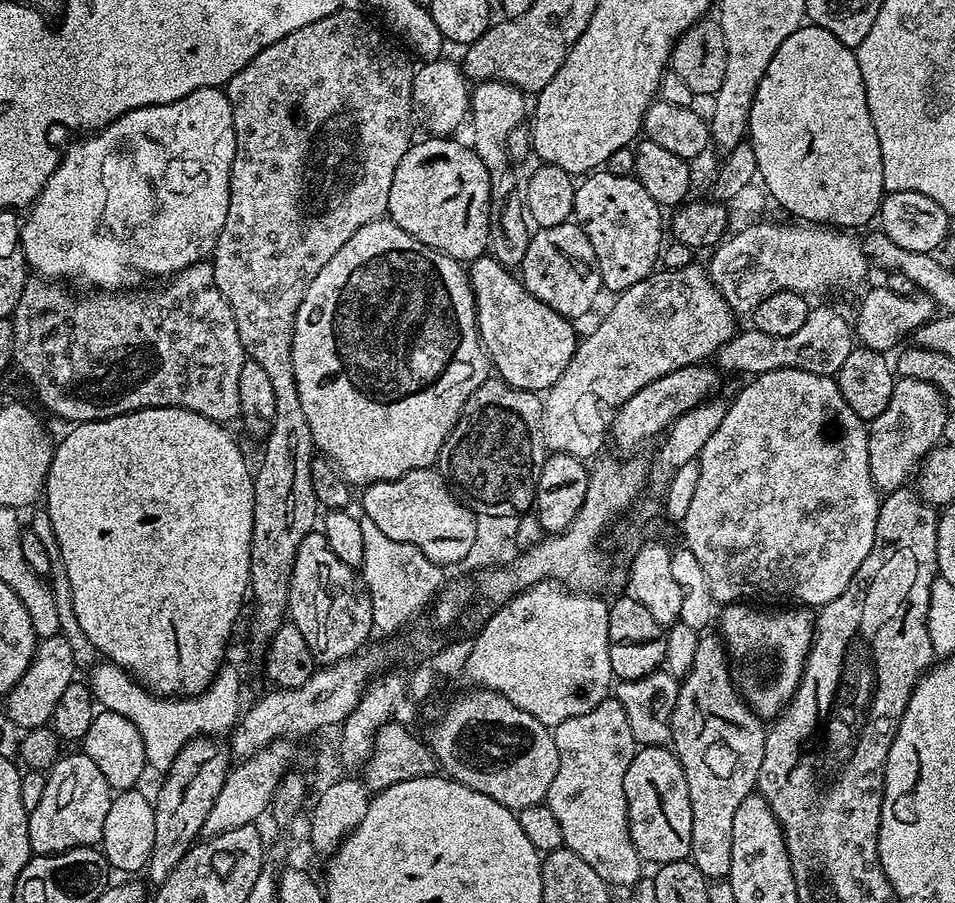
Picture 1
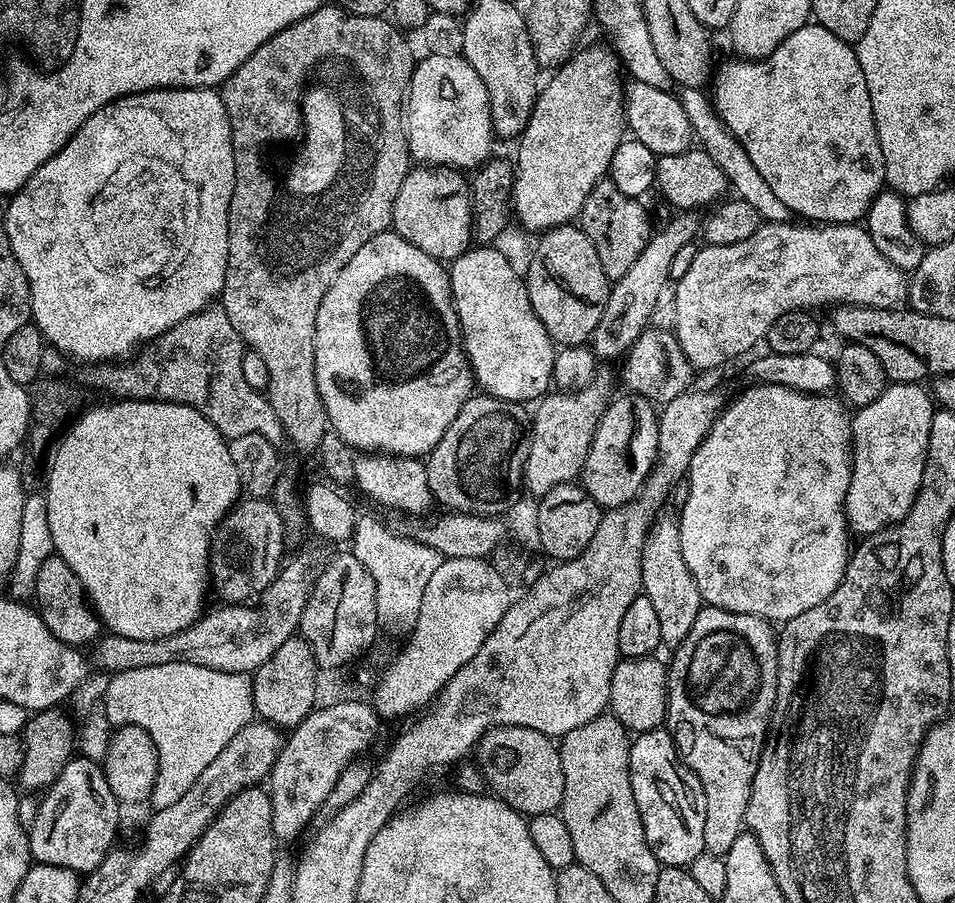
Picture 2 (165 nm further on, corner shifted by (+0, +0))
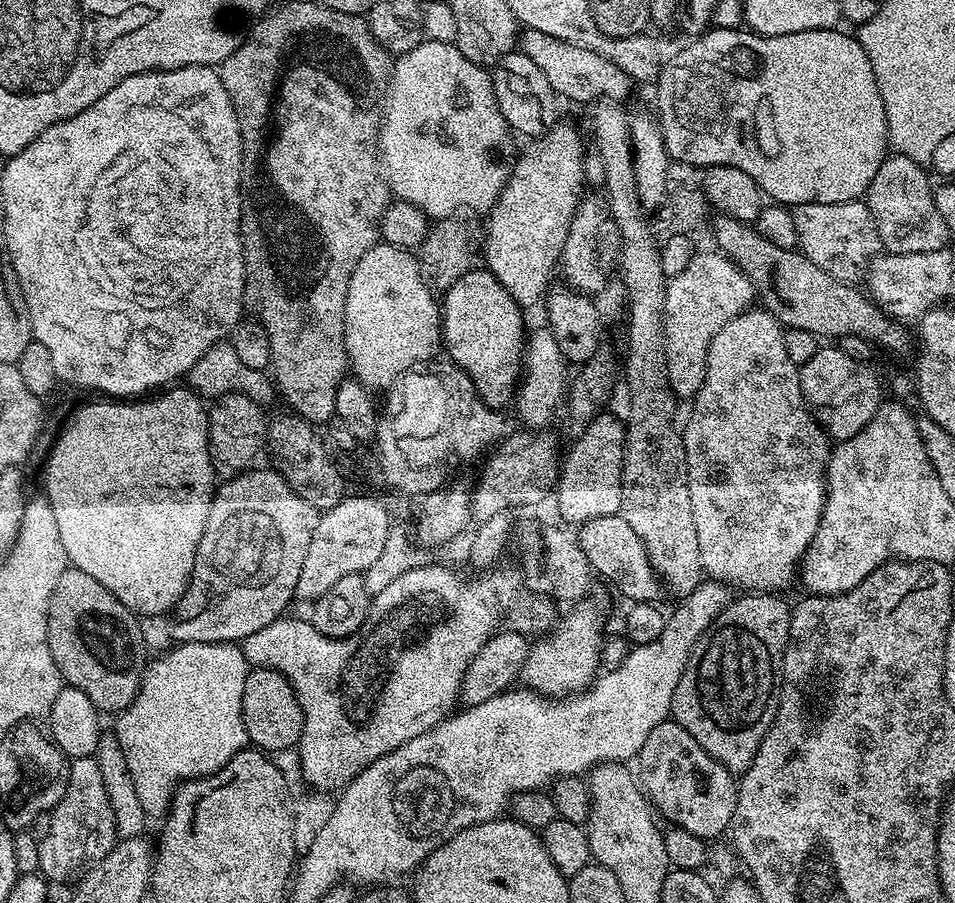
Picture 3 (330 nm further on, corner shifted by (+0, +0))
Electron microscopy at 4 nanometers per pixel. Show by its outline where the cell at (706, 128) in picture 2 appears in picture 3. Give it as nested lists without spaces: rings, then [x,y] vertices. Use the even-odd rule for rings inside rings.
[[[863,199],[851,200],[850,202],[814,202],[813,204],[798,204],[791,209],[794,218],[794,230],[798,230],[798,248],[803,252],[814,266],[822,266],[826,274],[830,274],[839,280],[856,282],[867,273],[869,264],[881,255],[882,247],[879,238],[878,226],[876,220],[871,216]]]

